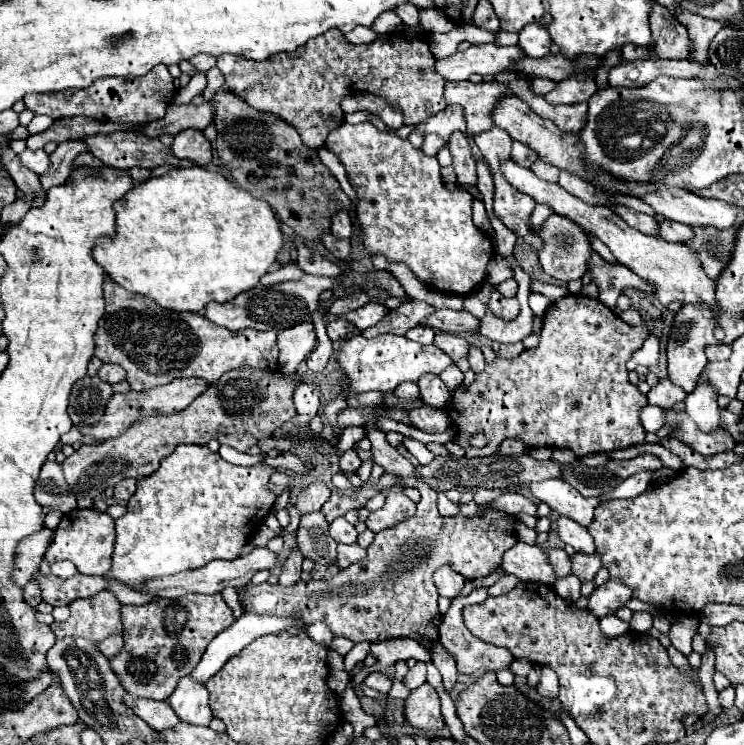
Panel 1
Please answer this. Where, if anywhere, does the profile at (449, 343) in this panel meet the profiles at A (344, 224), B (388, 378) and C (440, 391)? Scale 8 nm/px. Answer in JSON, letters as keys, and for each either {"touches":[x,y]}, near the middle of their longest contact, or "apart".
{"A":"apart","B":{"touches":[444,352]},"C":"apart"}

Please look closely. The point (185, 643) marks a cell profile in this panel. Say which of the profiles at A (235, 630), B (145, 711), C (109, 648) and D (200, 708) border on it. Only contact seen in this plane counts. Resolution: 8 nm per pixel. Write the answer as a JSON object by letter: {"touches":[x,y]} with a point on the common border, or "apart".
{"A":{"touches":[208,645]},"B":{"touches":[145,697]},"C":{"touches":[121,646]},"D":{"touches":[176,685]}}

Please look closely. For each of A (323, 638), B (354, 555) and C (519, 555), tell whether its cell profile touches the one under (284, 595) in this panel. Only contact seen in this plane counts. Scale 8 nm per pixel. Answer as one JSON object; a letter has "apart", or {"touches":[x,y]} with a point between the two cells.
{"A":{"touches":[325,626]},"B":{"touches":[355,562]},"C":{"touches":[506,551]}}

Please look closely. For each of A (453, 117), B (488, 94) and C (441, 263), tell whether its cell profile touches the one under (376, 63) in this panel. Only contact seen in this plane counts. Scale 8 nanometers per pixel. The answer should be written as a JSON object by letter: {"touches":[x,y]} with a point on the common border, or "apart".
{"A":{"touches":[432,115]},"B":{"touches":[443,94]},"C":{"touches":[331,132]}}

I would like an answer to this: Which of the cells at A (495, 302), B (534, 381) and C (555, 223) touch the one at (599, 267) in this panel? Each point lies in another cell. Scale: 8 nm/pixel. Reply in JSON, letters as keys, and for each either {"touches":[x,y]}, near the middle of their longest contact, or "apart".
{"A":"apart","B":{"touches":[605,304]},"C":{"touches":[589,261]}}

